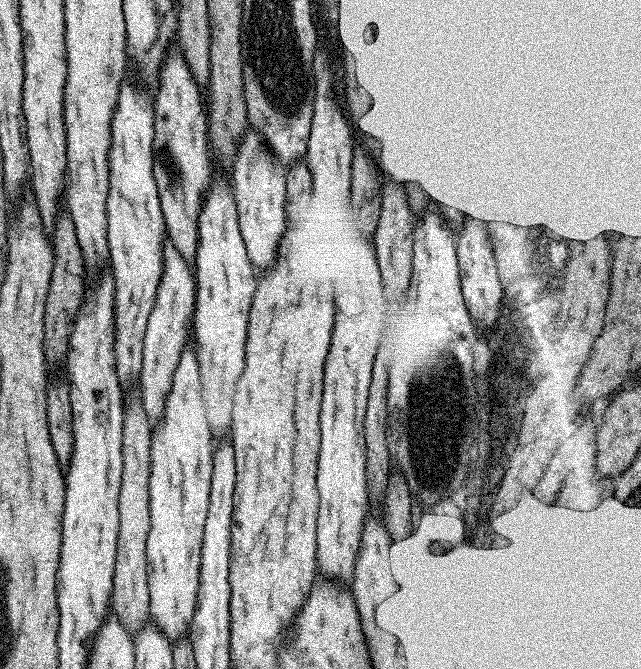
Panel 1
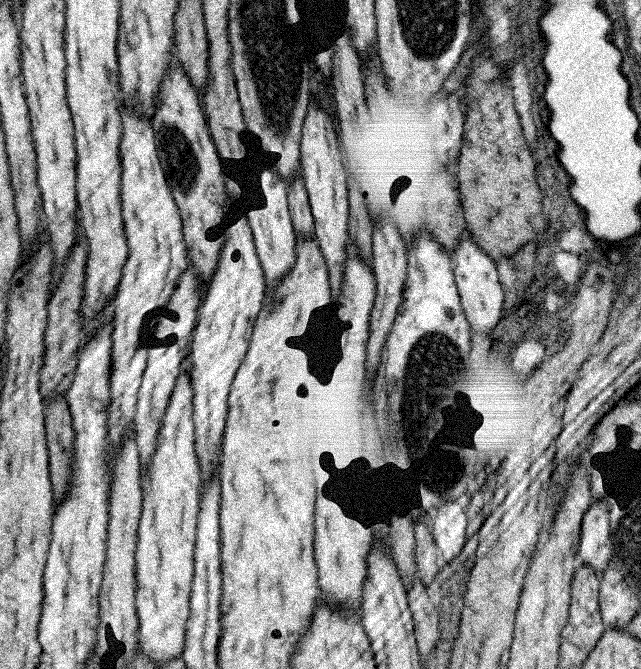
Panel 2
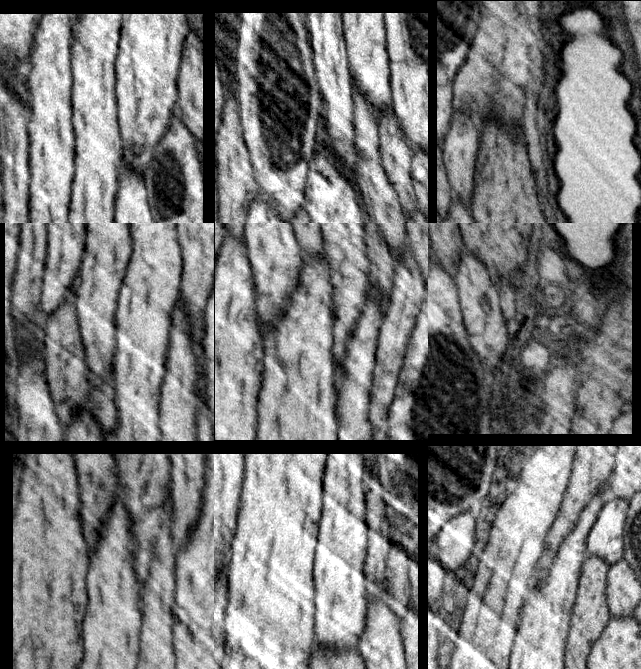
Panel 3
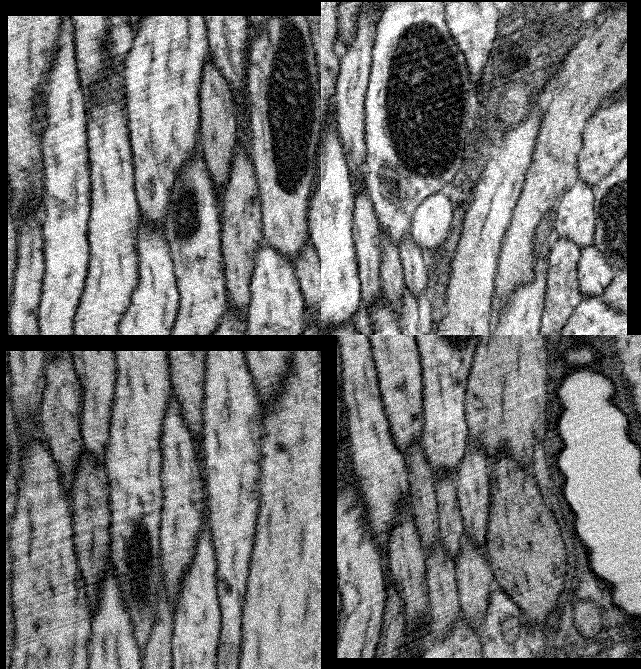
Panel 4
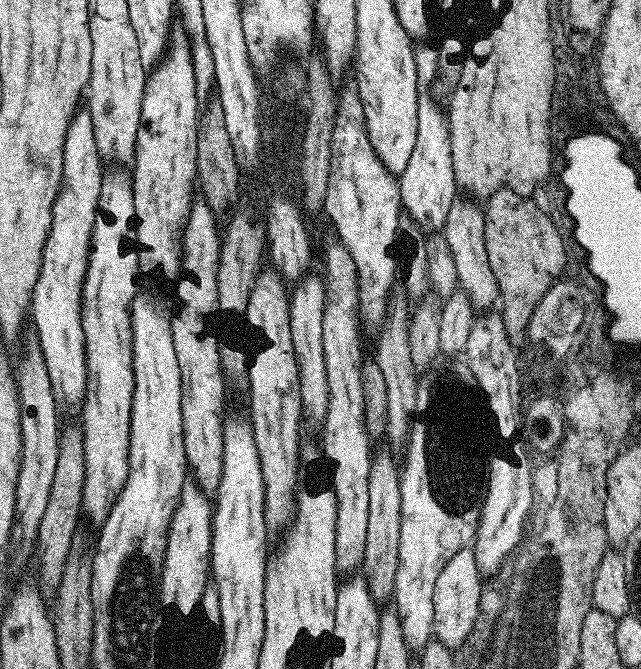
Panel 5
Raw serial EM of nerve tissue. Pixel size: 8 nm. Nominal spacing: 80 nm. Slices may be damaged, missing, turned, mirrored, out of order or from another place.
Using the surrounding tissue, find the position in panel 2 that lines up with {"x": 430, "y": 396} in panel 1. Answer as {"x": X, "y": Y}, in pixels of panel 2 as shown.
{"x": 425, "y": 379}

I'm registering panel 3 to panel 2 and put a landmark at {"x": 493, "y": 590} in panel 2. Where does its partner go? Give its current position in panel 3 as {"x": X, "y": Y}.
{"x": 495, "y": 576}

